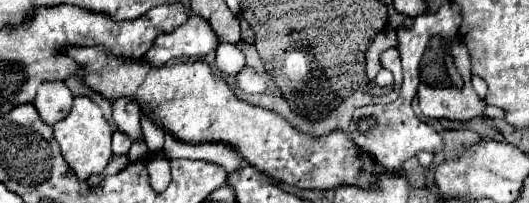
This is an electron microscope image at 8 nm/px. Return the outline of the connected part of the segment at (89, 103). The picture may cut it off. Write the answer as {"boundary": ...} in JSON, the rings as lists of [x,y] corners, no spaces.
{"boundary":[[[77,96],[69,116],[57,122],[53,130],[55,130],[55,140],[59,142],[65,160],[69,162],[69,166],[75,170],[75,174],[81,180],[89,178],[91,174],[99,174],[109,164],[113,128],[101,114],[101,108],[95,106],[95,102],[89,96]]]}

